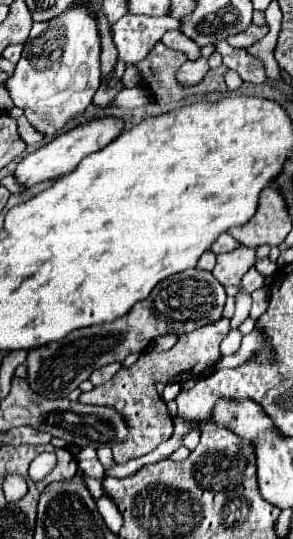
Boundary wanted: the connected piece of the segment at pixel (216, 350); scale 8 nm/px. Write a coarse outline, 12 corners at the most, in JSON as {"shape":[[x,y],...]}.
{"shape":[[230,319],[148,350],[80,394],[116,406],[130,428],[116,464],[172,436],[156,383],[182,384],[222,358]]}

